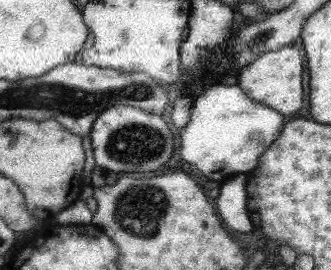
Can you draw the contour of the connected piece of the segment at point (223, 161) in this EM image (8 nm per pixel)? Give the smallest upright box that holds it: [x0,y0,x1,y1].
[180,83,281,181]

